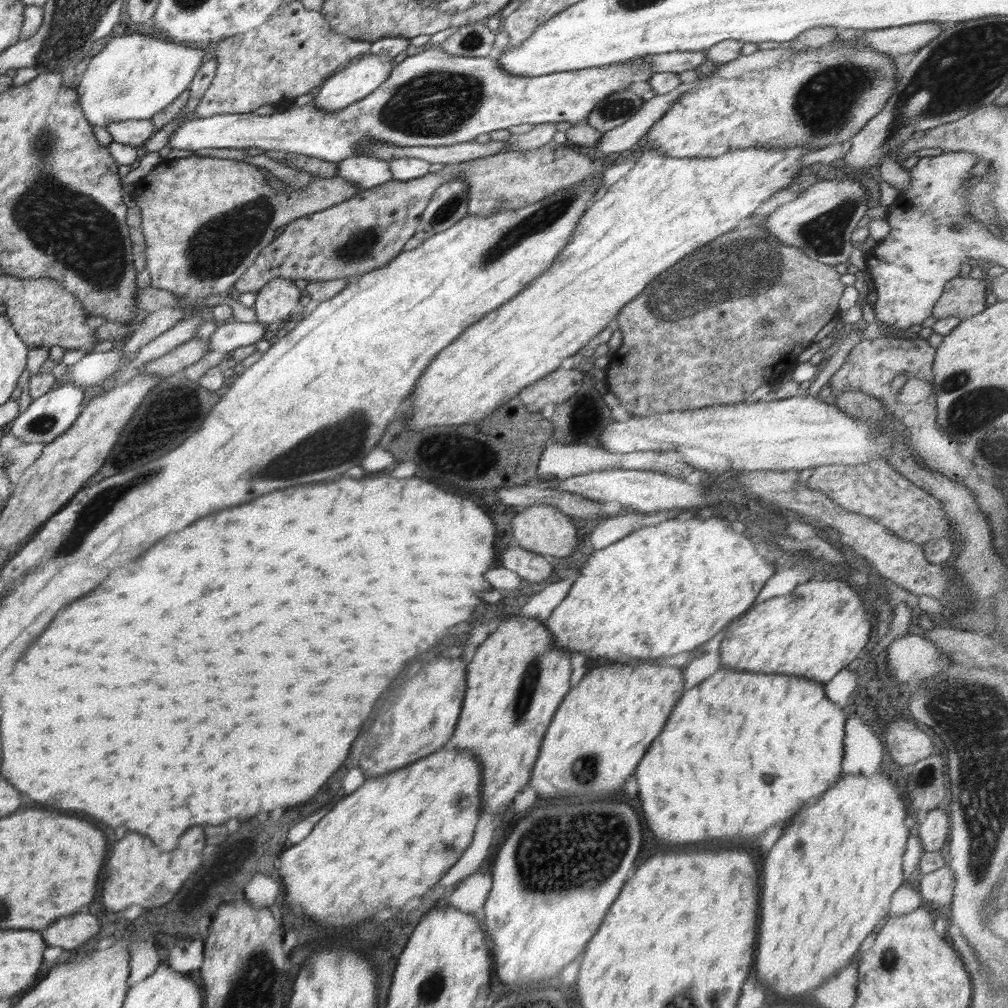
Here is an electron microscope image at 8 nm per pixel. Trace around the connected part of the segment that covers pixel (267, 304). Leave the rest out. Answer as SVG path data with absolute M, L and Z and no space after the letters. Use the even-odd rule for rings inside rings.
M275 278L257 291L253 306L257 322L272 324L288 318L299 306L302 292L290 278Z

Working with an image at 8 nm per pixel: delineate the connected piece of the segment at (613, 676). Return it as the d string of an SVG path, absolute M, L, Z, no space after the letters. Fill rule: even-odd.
M615 660L615 662L608 662L606 665L592 668L586 673L581 681L574 685L564 697L564 700L560 703L556 714L554 714L552 722L549 724L549 729L544 735L538 758L534 763L531 770L531 777L529 785L536 791L538 798L560 798L560 796L584 796L588 800L600 800L604 796L610 796L610 794L616 794L620 792L624 786L624 782L634 774L640 758L646 754L646 750L650 748L652 741L662 732L672 709L676 706L679 698L682 697L684 688L683 668L672 667L667 665L658 665L655 662L643 662L640 660Z

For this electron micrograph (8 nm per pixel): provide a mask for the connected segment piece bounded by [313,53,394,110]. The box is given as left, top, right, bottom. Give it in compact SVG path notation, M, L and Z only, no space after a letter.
M365 55L329 77L313 98L313 103L320 110L342 110L382 86L392 70L394 65L391 56Z

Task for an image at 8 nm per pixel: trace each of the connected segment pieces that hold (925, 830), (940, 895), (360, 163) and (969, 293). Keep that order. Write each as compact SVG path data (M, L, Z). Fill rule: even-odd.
M938 807L919 820L914 832L920 837L925 852L936 852L949 838L949 830L949 813Z
M948 864L930 874L921 876L920 879L919 896L926 905L933 907L951 903L955 876Z
M353 155L339 162L337 176L353 182L359 190L380 186L393 179L389 164L384 159L373 156Z
M956 277L945 284L942 296L934 304L932 316L943 319L955 316L966 320L986 308L989 281L986 278Z

